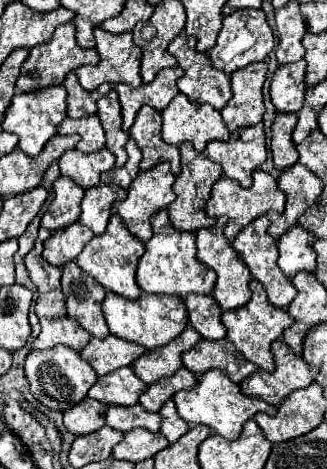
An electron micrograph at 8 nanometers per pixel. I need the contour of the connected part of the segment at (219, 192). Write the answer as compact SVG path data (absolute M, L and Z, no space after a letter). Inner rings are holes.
M254 171L254 183L250 189L244 189L240 187L236 181L228 179L228 177L222 177L220 181L216 181L216 185L212 187L212 195L210 195L210 201L206 203L206 213L210 217L222 217L226 215L228 217L228 225L224 227L224 235L228 241L234 241L236 235L250 223L254 221L256 217L260 215L266 215L268 211L276 211L276 213L282 213L284 211L284 193L278 189L276 185L276 179L270 175L270 173L264 173L264 171Z

